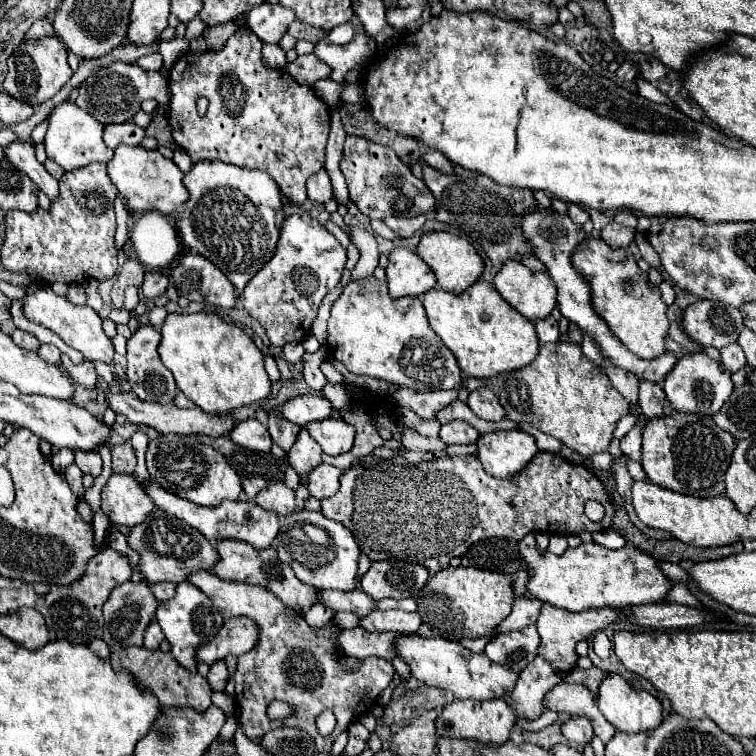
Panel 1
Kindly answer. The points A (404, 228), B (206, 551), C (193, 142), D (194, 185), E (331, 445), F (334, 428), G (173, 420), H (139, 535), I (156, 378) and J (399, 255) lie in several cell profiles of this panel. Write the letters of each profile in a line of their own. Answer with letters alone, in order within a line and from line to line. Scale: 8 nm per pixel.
A
B H
C
D
E F
G
I
J

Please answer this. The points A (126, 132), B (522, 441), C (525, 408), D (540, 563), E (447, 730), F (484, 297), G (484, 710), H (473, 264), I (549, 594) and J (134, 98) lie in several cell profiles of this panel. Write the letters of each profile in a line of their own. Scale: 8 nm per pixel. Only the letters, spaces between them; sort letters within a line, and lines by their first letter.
A
B
C
D I
E G
F
H
J

